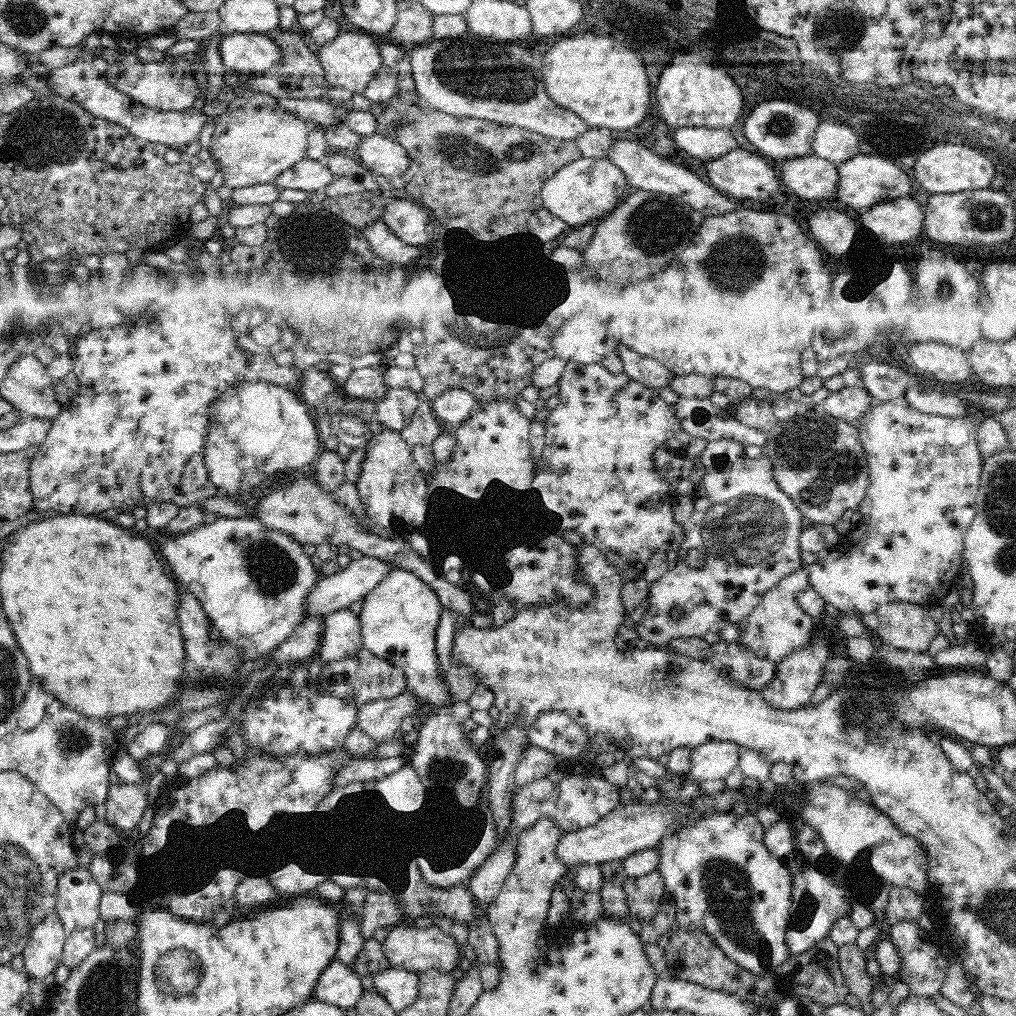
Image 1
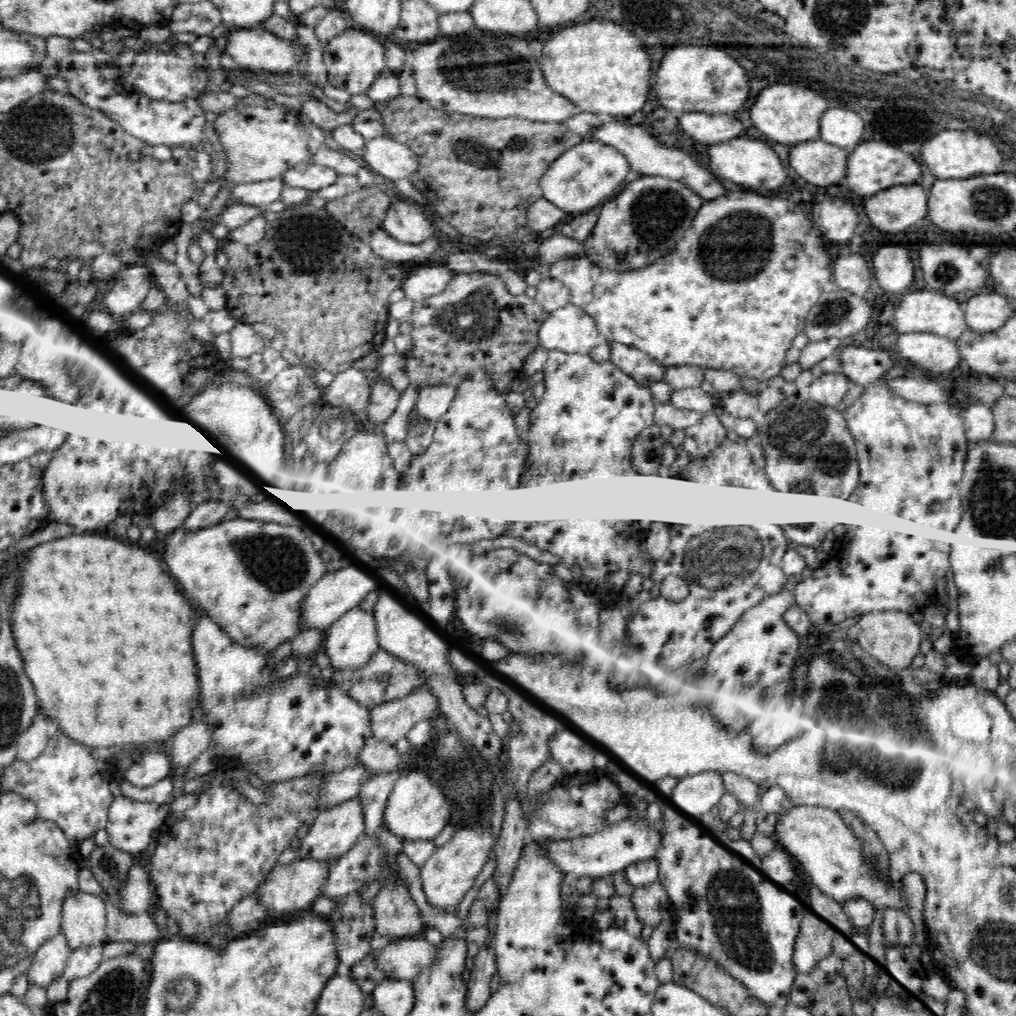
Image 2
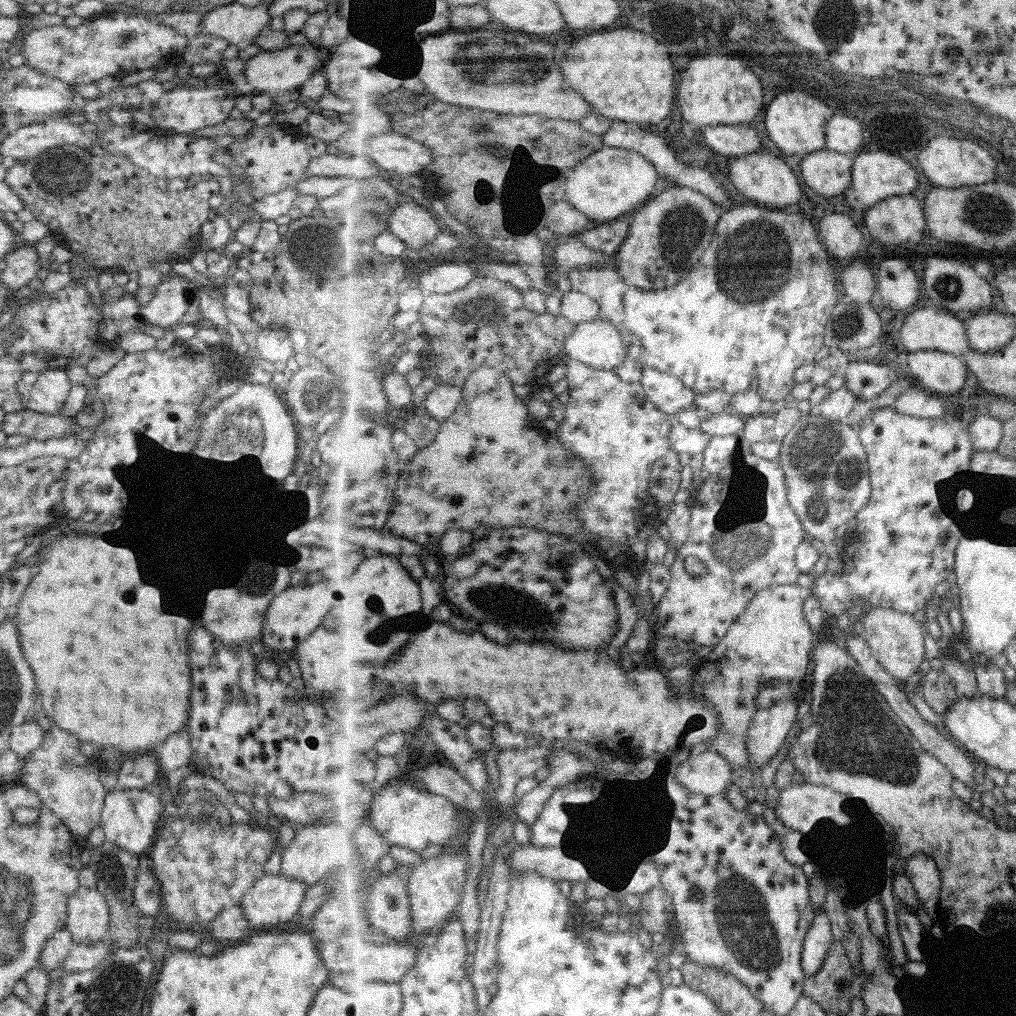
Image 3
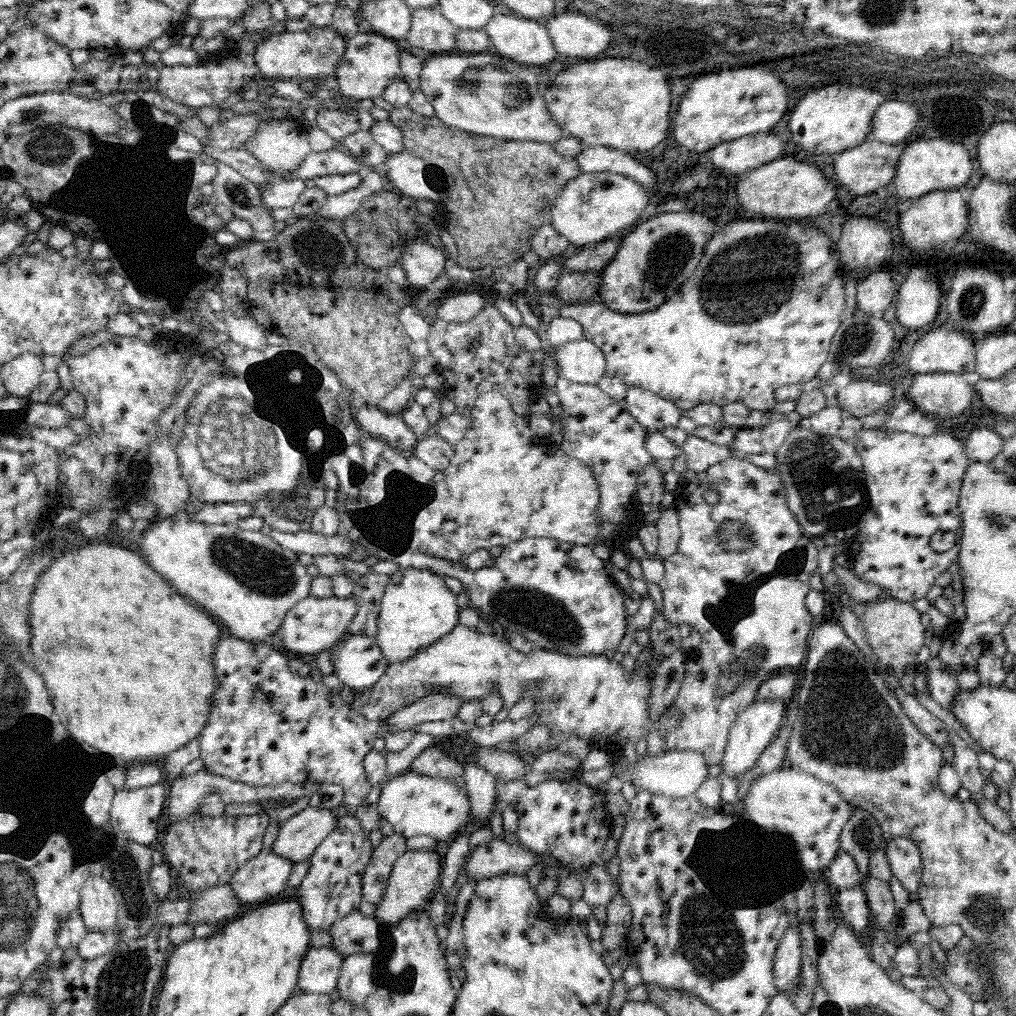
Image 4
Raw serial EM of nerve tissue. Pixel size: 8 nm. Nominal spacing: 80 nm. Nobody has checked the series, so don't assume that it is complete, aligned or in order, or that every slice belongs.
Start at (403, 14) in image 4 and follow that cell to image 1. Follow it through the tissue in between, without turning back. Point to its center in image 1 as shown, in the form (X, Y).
(374, 10)

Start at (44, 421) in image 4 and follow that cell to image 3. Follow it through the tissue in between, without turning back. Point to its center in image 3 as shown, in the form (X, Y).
(25, 423)

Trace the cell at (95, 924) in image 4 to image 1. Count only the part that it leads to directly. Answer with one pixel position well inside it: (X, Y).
(79, 897)

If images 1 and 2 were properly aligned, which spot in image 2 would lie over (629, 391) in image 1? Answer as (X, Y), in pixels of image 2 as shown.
(612, 376)

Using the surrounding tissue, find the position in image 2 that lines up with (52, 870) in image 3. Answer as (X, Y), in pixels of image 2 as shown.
(51, 879)

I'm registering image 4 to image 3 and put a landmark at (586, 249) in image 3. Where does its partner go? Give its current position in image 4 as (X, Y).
(568, 269)

